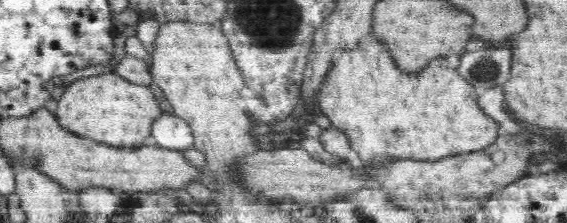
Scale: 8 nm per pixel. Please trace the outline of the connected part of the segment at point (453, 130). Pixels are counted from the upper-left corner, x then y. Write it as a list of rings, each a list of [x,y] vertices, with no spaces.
[[[363,38],[363,42],[357,50],[345,50],[335,58],[335,66],[327,78],[327,82],[321,87],[318,96],[319,110],[331,121],[333,127],[342,130],[346,137],[350,140],[353,150],[360,156],[364,166],[371,168],[389,167],[387,164],[397,162],[397,160],[439,160],[439,158],[447,158],[453,154],[463,154],[463,152],[473,152],[473,150],[483,150],[489,144],[493,144],[499,136],[499,124],[495,119],[489,117],[481,107],[479,107],[478,98],[480,95],[471,85],[469,81],[465,82],[459,72],[455,68],[451,68],[451,64],[443,58],[443,60],[433,60],[431,66],[427,66],[427,70],[419,72],[419,76],[407,76],[403,72],[399,72],[395,68],[395,64],[391,64],[391,56],[387,56],[387,52],[383,52],[383,48],[379,48],[379,44],[375,44],[375,40],[371,38]]]

